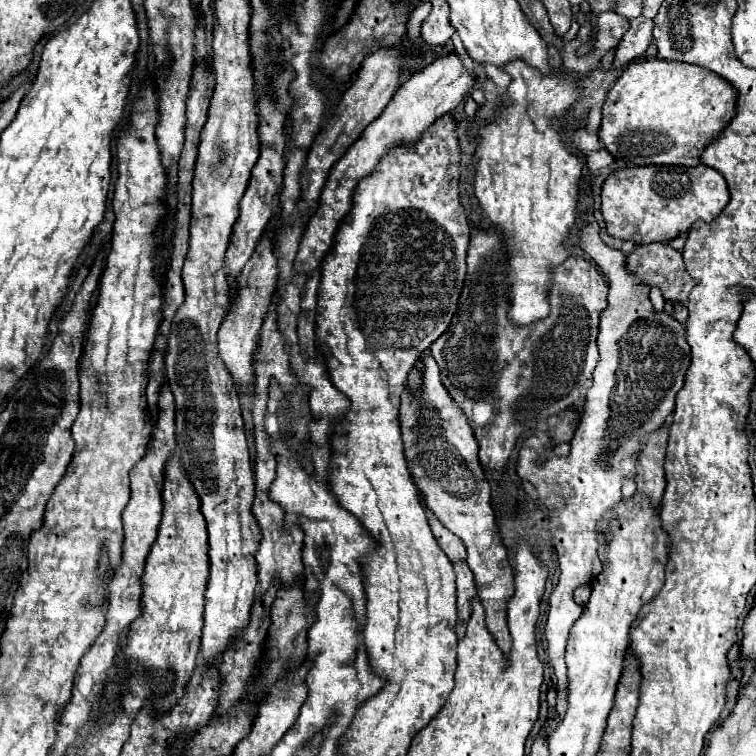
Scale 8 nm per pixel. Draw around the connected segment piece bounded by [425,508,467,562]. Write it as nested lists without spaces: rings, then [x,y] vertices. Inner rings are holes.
[[[425,508],[425,512],[427,512],[427,518],[429,518],[429,526],[431,526],[431,530],[433,530],[433,536],[437,538],[437,542],[439,542],[441,550],[447,554],[447,558],[449,558],[451,562],[465,560],[465,558],[467,558],[467,552],[465,552],[463,542],[461,542],[453,532],[449,532],[449,530],[431,514],[431,510]]]

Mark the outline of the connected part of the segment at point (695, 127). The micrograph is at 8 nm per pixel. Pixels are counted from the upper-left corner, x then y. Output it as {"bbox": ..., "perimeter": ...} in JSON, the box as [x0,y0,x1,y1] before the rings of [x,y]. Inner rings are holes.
{"bbox":[599,60,737,166],"perimeter":[[[641,60],[625,66],[615,86],[609,90],[607,100],[603,102],[603,120],[599,128],[599,138],[613,158],[623,160],[627,166],[643,164],[679,164],[679,166],[697,166],[703,146],[707,146],[723,128],[735,118],[737,92],[727,80],[717,74],[711,74],[707,68],[683,62],[667,60]]]}

